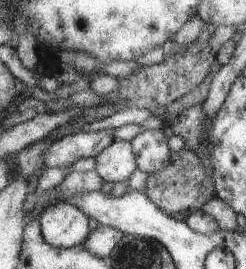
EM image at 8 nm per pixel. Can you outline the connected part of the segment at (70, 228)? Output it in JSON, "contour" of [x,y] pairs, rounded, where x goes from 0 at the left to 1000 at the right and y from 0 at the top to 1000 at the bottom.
{"contour":[[[203,755],[163,803],[195,903],[232,922],[289,922],[337,907],[362,877],[358,807],[301,758]]]}

